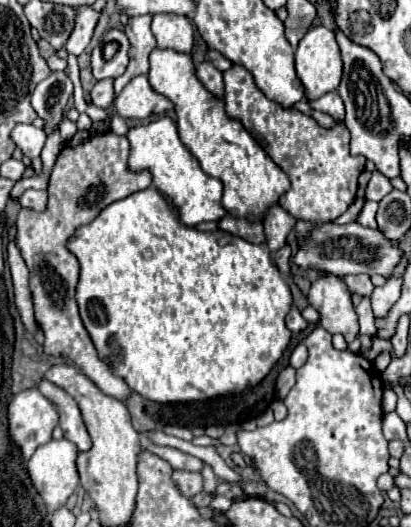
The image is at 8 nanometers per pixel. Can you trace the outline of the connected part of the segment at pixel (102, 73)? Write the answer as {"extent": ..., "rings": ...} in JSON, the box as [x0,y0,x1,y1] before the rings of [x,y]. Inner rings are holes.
{"extent":[91,29,131,79],"rings":[[[119,29],[107,31],[103,37],[103,43],[93,49],[93,57],[91,57],[93,77],[95,79],[107,79],[107,77],[115,79],[115,77],[123,75],[123,71],[127,69],[127,63],[129,63],[129,49],[131,49],[131,43],[123,31],[119,31]],[[111,41],[115,41],[119,45],[119,51],[111,59],[105,59],[103,45],[111,43]]]}

